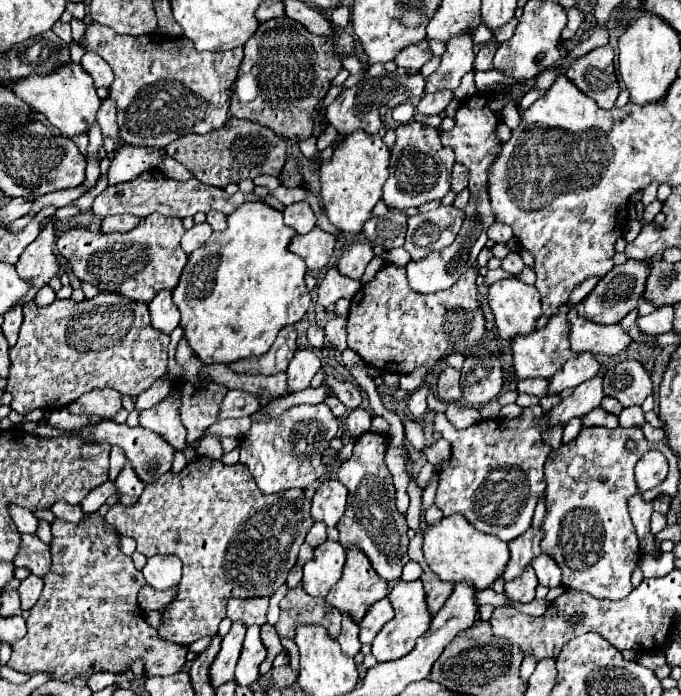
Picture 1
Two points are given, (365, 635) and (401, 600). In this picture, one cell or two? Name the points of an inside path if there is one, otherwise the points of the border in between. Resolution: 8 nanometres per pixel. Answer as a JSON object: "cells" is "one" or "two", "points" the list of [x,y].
{"cells":"two","points":[[371,644],[373,639],[379,634],[379,631],[389,621],[394,619],[394,609],[387,597]]}

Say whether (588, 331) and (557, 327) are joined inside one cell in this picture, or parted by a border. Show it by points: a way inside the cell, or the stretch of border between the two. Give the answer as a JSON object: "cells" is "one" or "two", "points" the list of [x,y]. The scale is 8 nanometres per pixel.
{"cells":"two","points":[[570,308],[569,312],[567,313],[568,324],[570,327],[569,341],[571,351],[574,351],[576,354]]}

